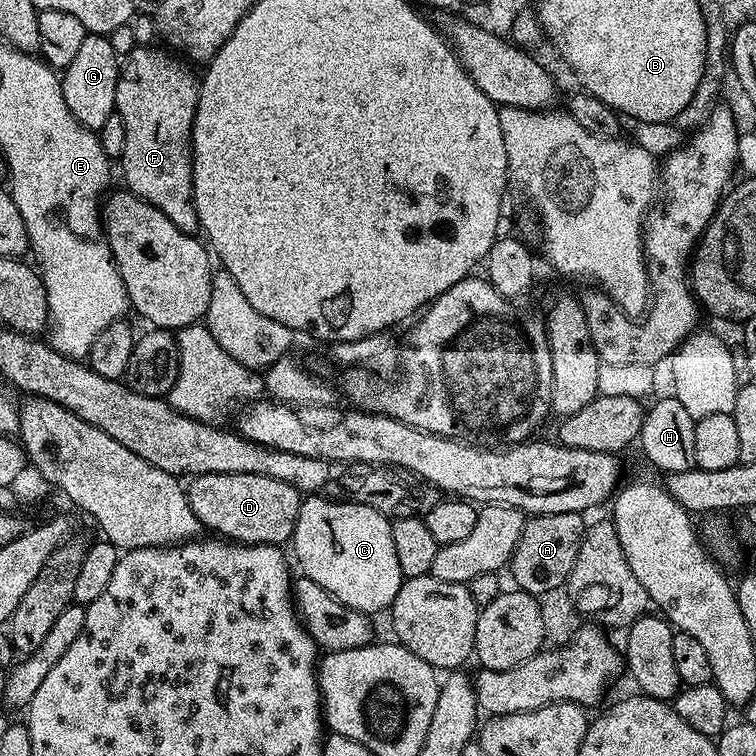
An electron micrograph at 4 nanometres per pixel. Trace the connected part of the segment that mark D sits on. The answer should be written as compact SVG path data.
M202 474L191 477L186 488L190 510L199 518L209 533L237 544L275 544L284 546L292 539L292 531L298 522L298 510L302 494L286 482L266 478L262 474Z

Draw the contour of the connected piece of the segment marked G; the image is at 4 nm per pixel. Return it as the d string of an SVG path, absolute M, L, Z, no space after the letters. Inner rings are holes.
M88 34L79 47L78 54L63 69L60 85L66 98L66 106L82 126L99 130L106 124L106 118L114 115L116 110L116 91L120 77L121 61L116 60L116 48L108 36Z

